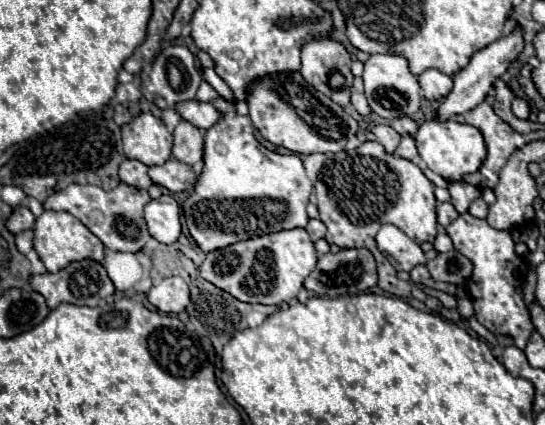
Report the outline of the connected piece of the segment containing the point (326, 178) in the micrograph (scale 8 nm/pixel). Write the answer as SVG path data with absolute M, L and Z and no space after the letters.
M367 141L353 151L327 155L315 183L315 193L321 221L327 227L325 241L339 247L367 247L373 251L377 261L379 287L389 295L401 299L409 297L411 285L397 277L397 269L377 249L375 233L381 225L393 223L419 245L435 241L437 215L433 183L423 175L423 171L407 159L385 155L381 143Z

